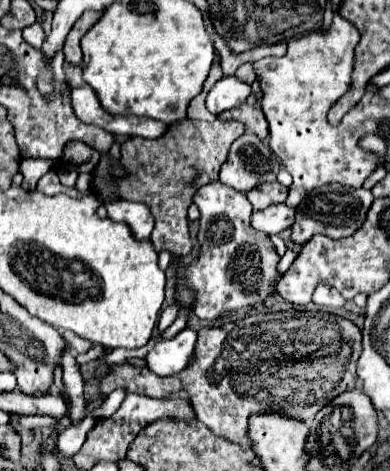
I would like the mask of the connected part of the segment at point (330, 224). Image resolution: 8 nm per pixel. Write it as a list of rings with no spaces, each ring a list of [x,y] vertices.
[[[323,187],[323,189],[315,189],[313,193],[309,193],[309,197],[305,197],[305,201],[301,201],[297,215],[295,215],[295,223],[293,223],[293,235],[291,239],[295,243],[305,243],[309,241],[315,233],[333,237],[333,239],[341,239],[351,235],[353,231],[357,231],[363,221],[365,215],[373,203],[373,193],[359,187],[359,189],[347,189],[347,187]]]

